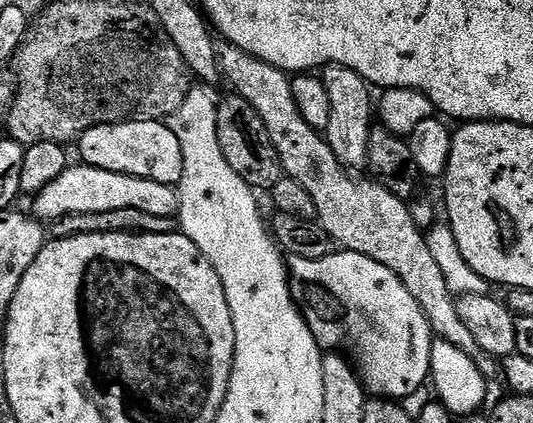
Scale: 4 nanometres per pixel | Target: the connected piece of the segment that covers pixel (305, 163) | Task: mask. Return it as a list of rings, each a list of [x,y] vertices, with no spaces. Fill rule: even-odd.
[[[222,41],[217,47],[217,68],[222,79],[229,81],[228,89],[234,94],[243,96],[255,112],[259,112],[259,117],[263,119],[263,125],[267,127],[267,136],[271,136],[271,144],[275,144],[275,152],[279,152],[281,169],[284,177],[298,181],[311,196],[312,203],[315,204],[317,212],[316,221],[327,232],[327,236],[333,239],[334,243],[342,251],[350,250],[362,256],[369,256],[378,264],[383,264],[398,276],[403,282],[415,301],[423,310],[423,315],[429,321],[432,333],[438,339],[455,345],[460,351],[465,352],[478,366],[479,372],[486,376],[495,375],[499,370],[498,359],[492,357],[479,344],[475,344],[475,336],[471,336],[463,325],[463,320],[459,320],[457,311],[457,298],[447,288],[447,280],[443,280],[443,272],[439,269],[439,263],[431,257],[431,248],[427,248],[427,240],[423,230],[417,226],[412,218],[410,203],[404,198],[395,196],[387,192],[378,182],[373,181],[372,177],[352,178],[350,171],[331,152],[331,148],[325,143],[324,137],[299,112],[295,104],[295,96],[291,92],[291,78],[286,71],[276,70],[271,64],[243,52],[238,46],[232,46],[230,42]]]

